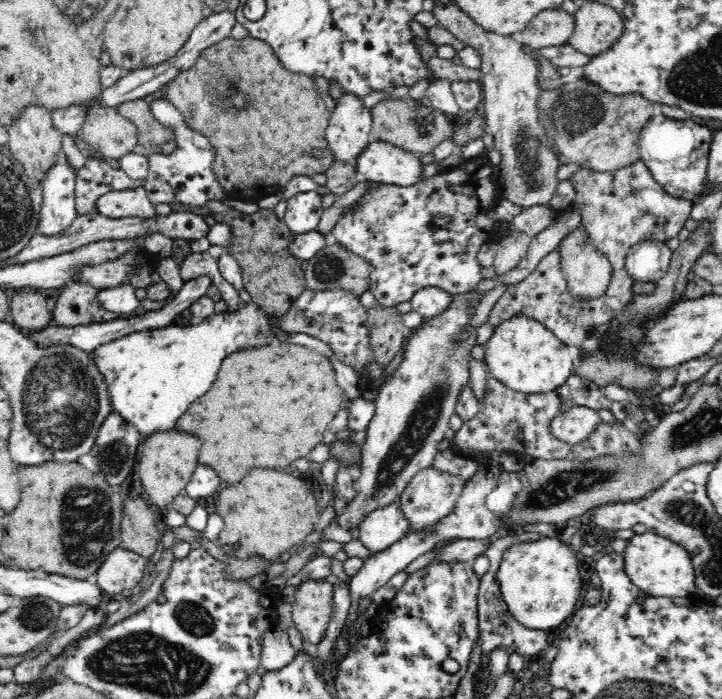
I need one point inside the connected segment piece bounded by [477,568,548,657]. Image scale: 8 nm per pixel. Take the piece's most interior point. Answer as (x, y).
(496, 626)

